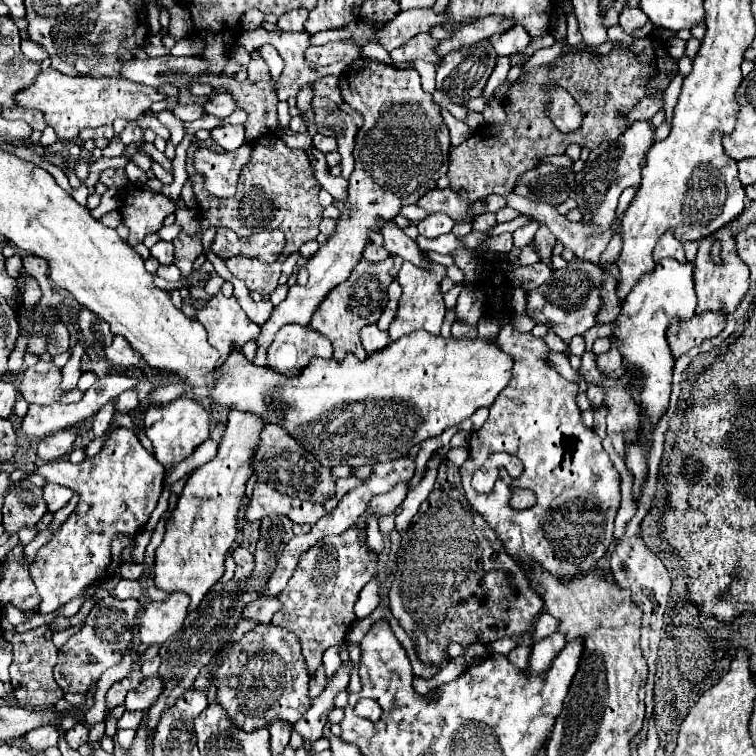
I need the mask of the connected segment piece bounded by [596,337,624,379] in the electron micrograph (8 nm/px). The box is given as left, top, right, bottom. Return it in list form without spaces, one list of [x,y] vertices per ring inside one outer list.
[[[609,337],[611,348],[610,351],[597,356],[597,366],[601,375],[605,378],[618,379],[624,371],[622,368],[622,358],[619,357],[618,341]]]

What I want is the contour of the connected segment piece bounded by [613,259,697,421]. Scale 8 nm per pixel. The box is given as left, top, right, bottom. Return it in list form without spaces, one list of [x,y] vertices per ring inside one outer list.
[[[677,259],[659,261],[655,269],[645,273],[639,279],[639,283],[631,289],[631,293],[625,297],[621,313],[617,315],[617,329],[613,331],[613,335],[623,339],[623,345],[619,349],[625,363],[639,367],[643,373],[641,377],[643,391],[639,397],[641,409],[651,421],[657,421],[669,407],[673,357],[667,343],[667,329],[673,321],[689,321],[695,315],[697,297],[693,271],[695,271],[693,263],[681,265]]]

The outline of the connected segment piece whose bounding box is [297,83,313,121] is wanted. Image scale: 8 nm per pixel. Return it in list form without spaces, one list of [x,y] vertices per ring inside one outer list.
[[[311,83],[305,85],[297,97],[297,107],[301,109],[301,117],[305,121],[305,111],[311,107],[311,99],[313,99],[313,93],[311,93]]]

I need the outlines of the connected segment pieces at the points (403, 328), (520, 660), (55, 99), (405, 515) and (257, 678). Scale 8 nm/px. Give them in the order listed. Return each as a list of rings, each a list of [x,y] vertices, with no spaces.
[[[423,251],[421,257],[429,263],[429,267],[417,267],[411,265],[409,261],[403,261],[399,273],[397,273],[397,281],[403,289],[401,301],[399,301],[399,309],[397,309],[397,317],[393,321],[393,325],[389,327],[389,337],[391,341],[409,335],[413,331],[427,331],[431,335],[439,335],[441,325],[443,325],[443,317],[445,317],[445,305],[443,305],[443,293],[441,293],[441,281],[447,277],[447,269],[435,261],[429,259],[429,255]]]
[[[519,643],[507,657],[509,657],[509,661],[515,665],[515,667],[519,667],[519,669],[525,669],[525,661],[529,659],[529,645],[523,645],[523,643]]]
[[[53,67],[41,71],[35,77],[35,81],[31,83],[31,87],[27,87],[15,95],[17,105],[39,109],[45,115],[47,125],[51,125],[55,129],[55,133],[59,135],[61,141],[71,141],[79,135],[81,129],[109,125],[119,117],[127,119],[127,121],[135,121],[155,101],[163,101],[163,99],[165,99],[165,95],[161,95],[155,87],[147,87],[141,83],[127,81],[127,79],[67,77]]]
[[[429,459],[429,463],[427,463],[427,473],[425,473],[423,481],[421,481],[413,491],[407,493],[407,497],[405,497],[405,501],[403,501],[403,511],[401,511],[401,515],[397,515],[397,519],[395,519],[399,531],[409,525],[409,521],[411,521],[413,515],[417,513],[419,505],[421,505],[421,503],[427,499],[427,495],[431,493],[439,463],[441,463],[441,461],[437,461],[437,459]]]
[[[271,623],[257,625],[243,641],[219,651],[217,659],[217,671],[211,675],[211,683],[217,687],[217,703],[239,729],[251,733],[275,721],[293,725],[311,707],[307,695],[309,677],[305,673],[305,661],[301,661],[301,643],[297,635]]]

